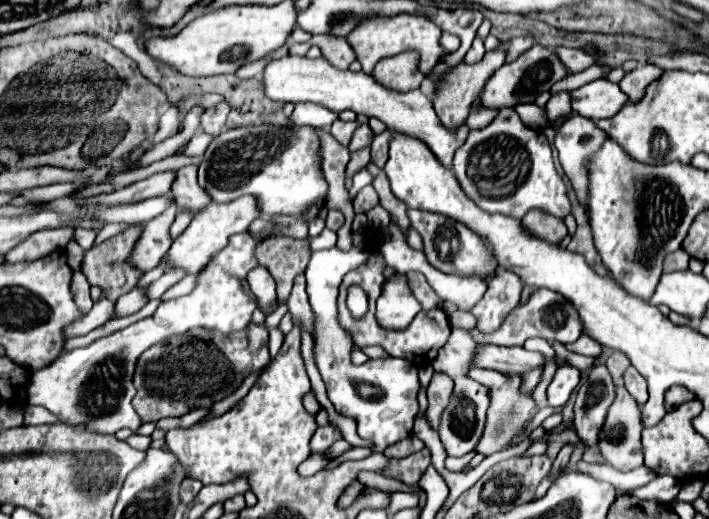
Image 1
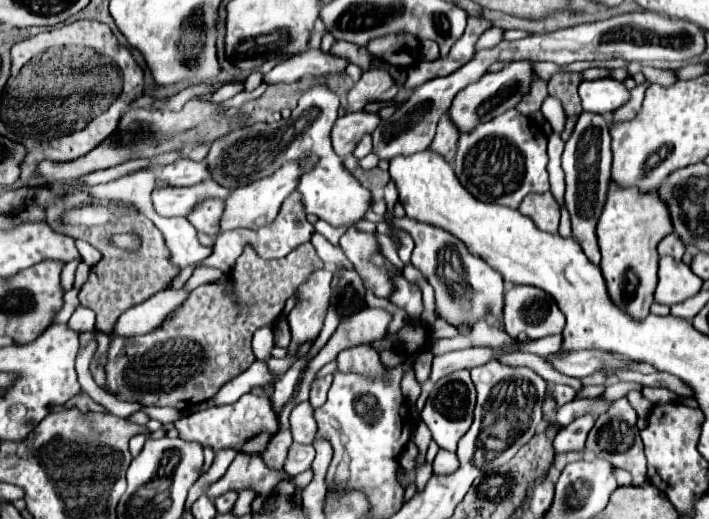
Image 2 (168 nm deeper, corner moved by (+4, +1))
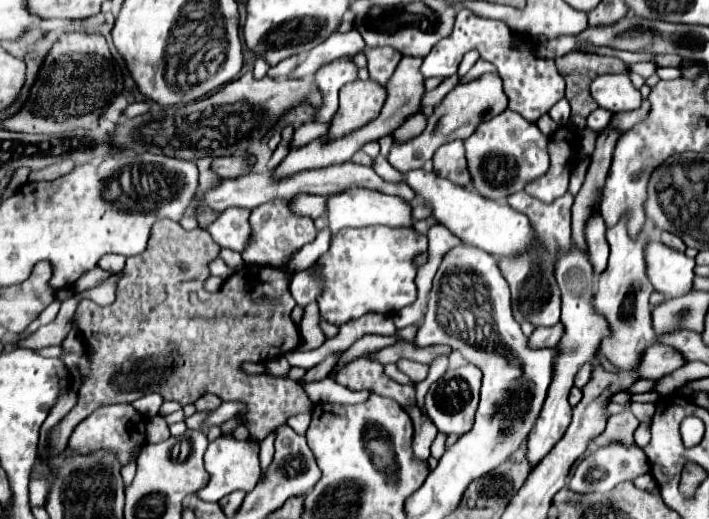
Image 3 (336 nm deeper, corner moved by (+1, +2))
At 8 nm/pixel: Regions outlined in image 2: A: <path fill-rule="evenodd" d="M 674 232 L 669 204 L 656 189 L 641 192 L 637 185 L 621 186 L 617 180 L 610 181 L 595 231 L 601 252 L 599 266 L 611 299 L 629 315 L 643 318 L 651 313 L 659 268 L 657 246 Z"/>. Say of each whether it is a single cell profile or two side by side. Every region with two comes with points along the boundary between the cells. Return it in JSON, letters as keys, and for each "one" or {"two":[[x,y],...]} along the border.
{"A":"one"}

